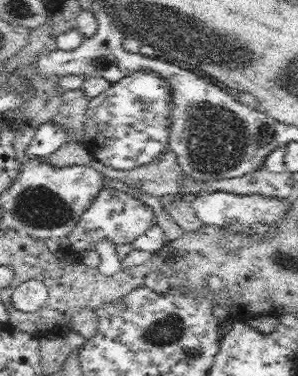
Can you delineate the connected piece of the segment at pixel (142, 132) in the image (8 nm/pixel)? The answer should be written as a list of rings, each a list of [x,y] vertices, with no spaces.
[[[139,69],[129,73],[123,80],[112,83],[104,93],[91,98],[85,116],[84,138],[82,143],[88,148],[92,157],[105,166],[117,170],[130,170],[135,167],[151,164],[160,158],[169,149],[169,136],[171,131],[171,86],[165,78],[150,69]]]

